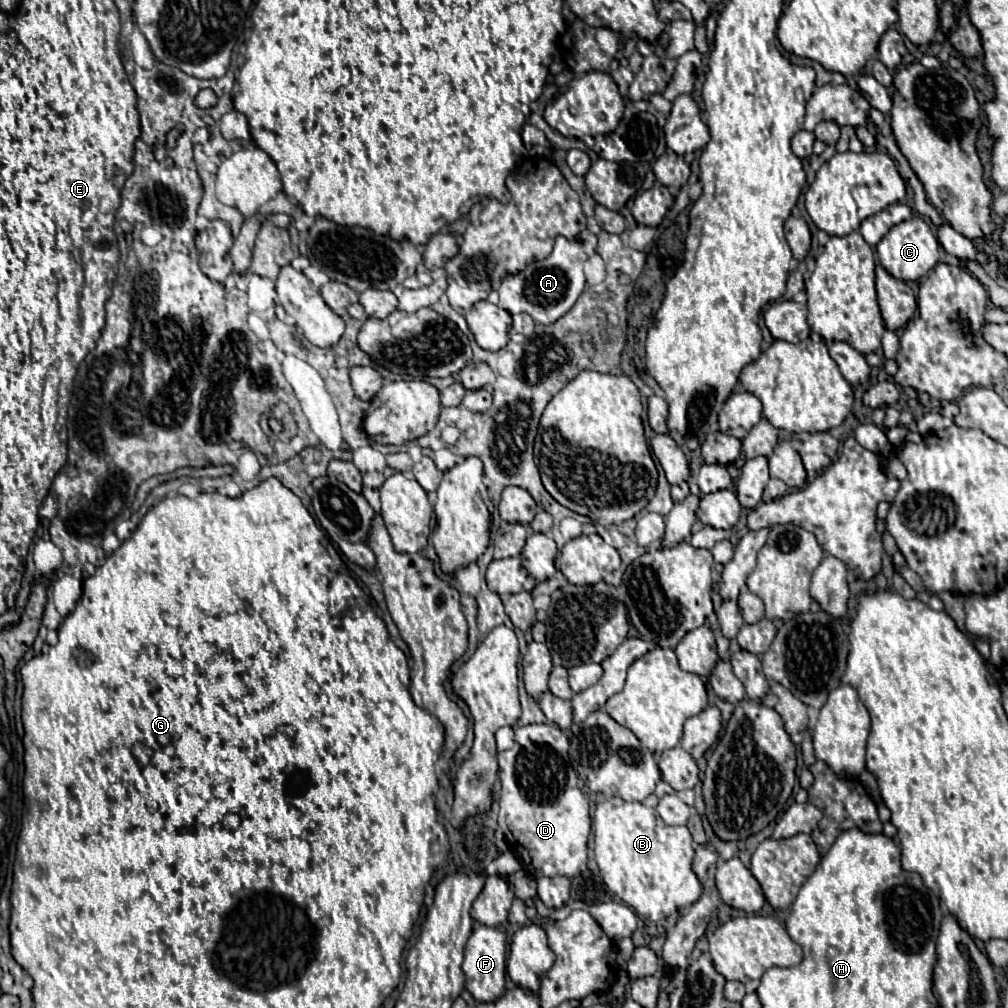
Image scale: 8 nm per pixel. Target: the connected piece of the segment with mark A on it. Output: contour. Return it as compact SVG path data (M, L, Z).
M590 231L580 233L580 239L582 241L568 241L566 237L558 237L550 257L536 261L524 271L504 279L504 283L498 289L500 293L498 305L506 309L508 313L528 313L536 323L542 323L542 325L552 325L564 313L568 313L572 305L576 303L576 299L580 297L580 293L584 291L586 277L582 267L586 259L594 255L596 241L598 241L596 235L592 235Z

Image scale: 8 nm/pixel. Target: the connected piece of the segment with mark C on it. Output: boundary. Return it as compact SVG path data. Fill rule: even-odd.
M914 215L912 219L902 221L896 227L892 227L882 237L882 241L876 245L876 251L878 251L880 265L892 277L896 277L900 281L916 281L916 279L924 277L938 263L938 239L934 237L928 223L918 215Z

